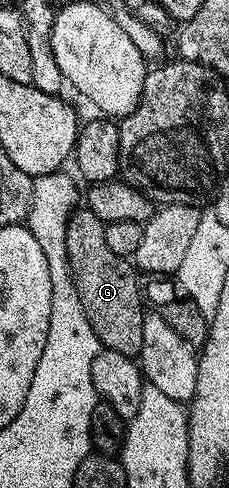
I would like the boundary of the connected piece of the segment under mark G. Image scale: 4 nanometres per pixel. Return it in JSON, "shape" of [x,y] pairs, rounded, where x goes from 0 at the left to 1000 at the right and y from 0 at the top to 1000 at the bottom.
{"shape":[[[349,422],[297,445],[288,463],[288,520],[297,549],[314,555],[314,572],[341,594],[341,611],[367,629],[376,652],[432,693],[450,711],[515,717],[533,725],[590,732],[620,717],[620,660],[638,645],[638,629],[611,617],[611,582],[594,576],[603,557],[546,527],[498,520],[480,504],[463,504],[463,471],[454,453],[428,447],[380,422]]]}

